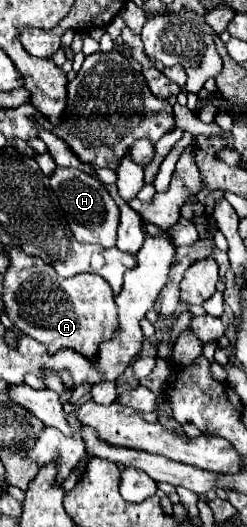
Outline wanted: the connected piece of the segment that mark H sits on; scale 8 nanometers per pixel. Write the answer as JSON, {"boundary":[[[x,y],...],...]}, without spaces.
{"boundary":[[[56,168],[54,174],[50,176],[50,188],[54,190],[54,196],[58,198],[60,208],[64,210],[70,230],[74,232],[78,242],[100,244],[102,248],[116,246],[116,230],[118,230],[120,210],[100,178],[86,174],[78,168]]]}

